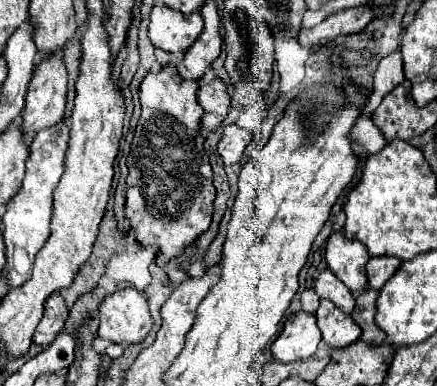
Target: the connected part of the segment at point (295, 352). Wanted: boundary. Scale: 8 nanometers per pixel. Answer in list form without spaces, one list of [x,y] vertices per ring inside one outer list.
[[[300,311],[290,315],[284,323],[280,337],[272,343],[272,355],[280,363],[310,359],[316,353],[320,341],[322,337],[316,325],[316,317],[312,313]]]

